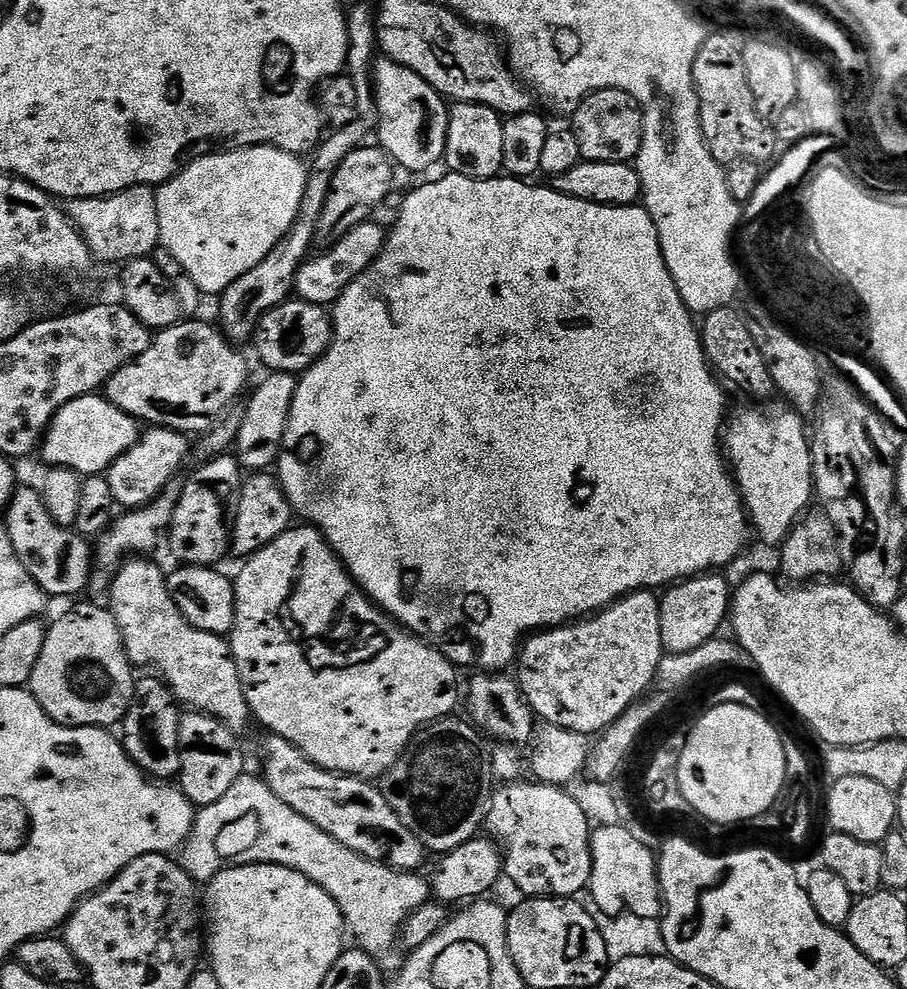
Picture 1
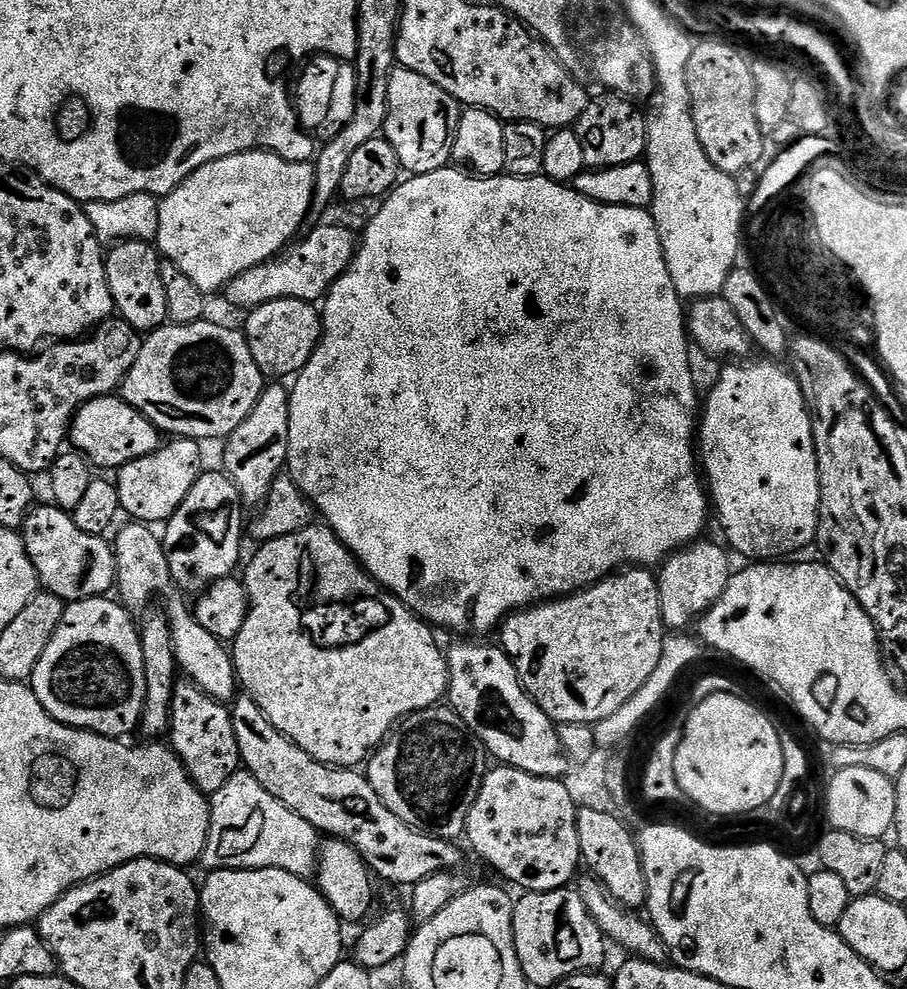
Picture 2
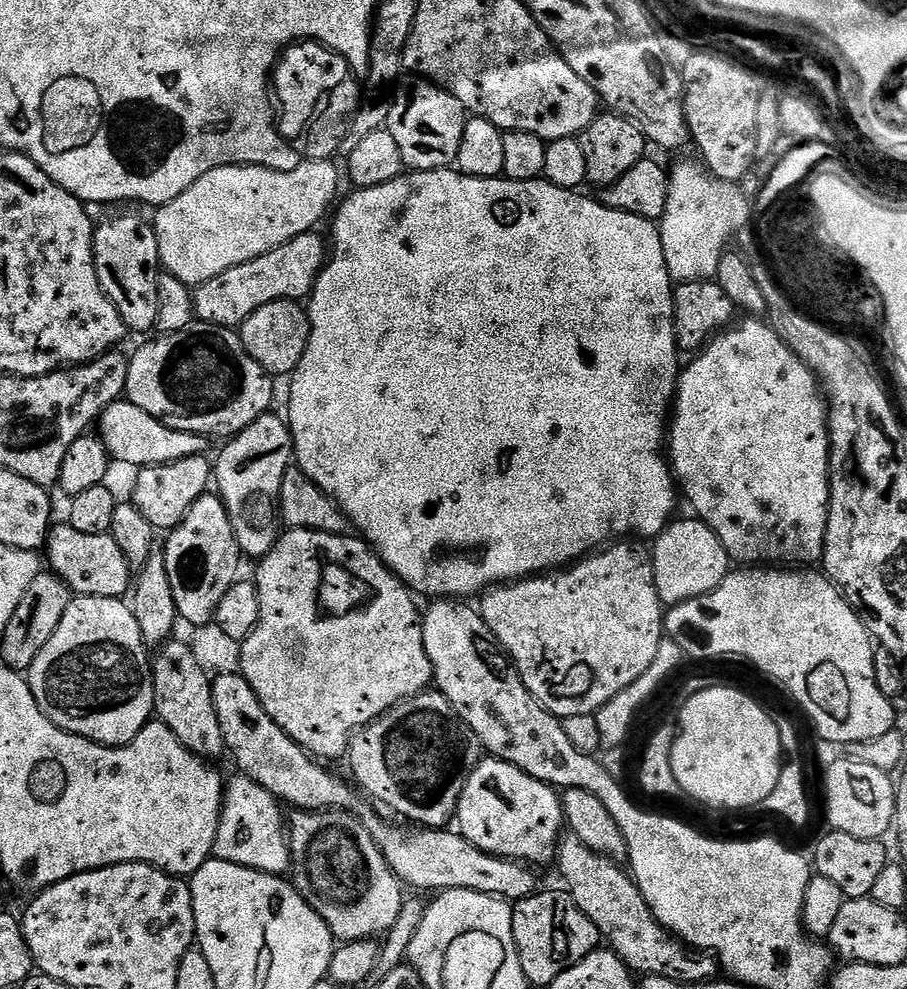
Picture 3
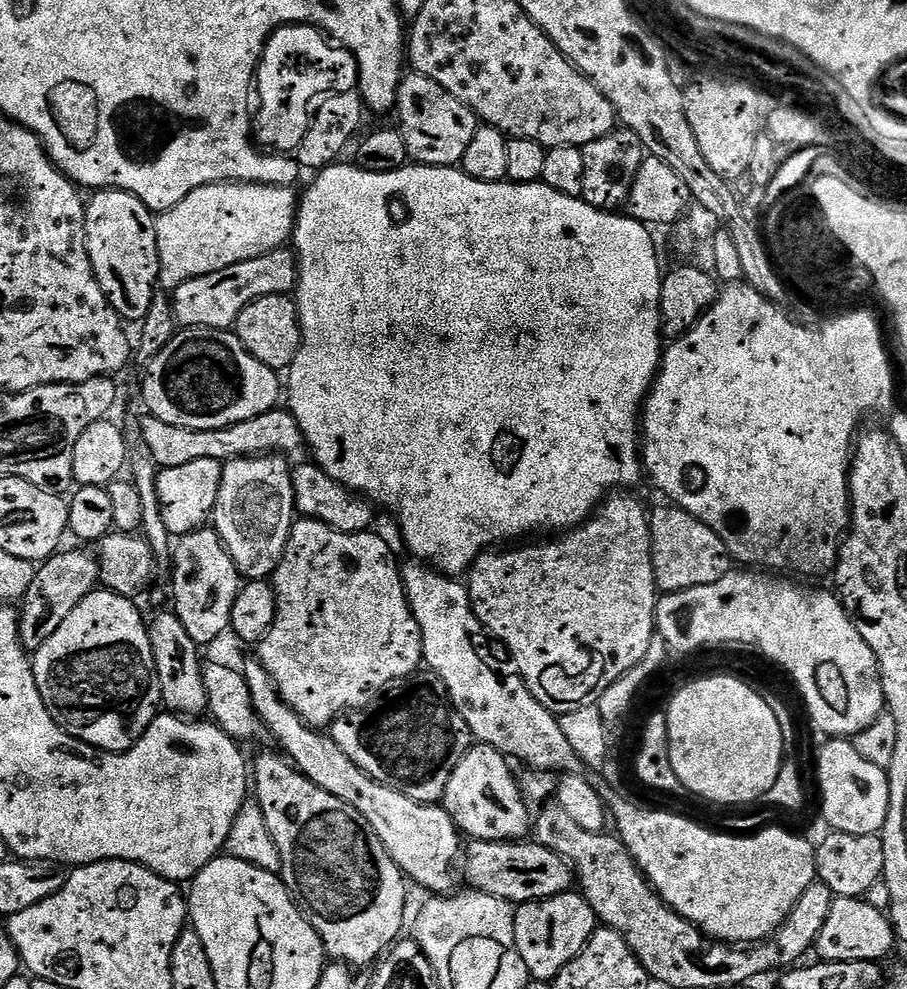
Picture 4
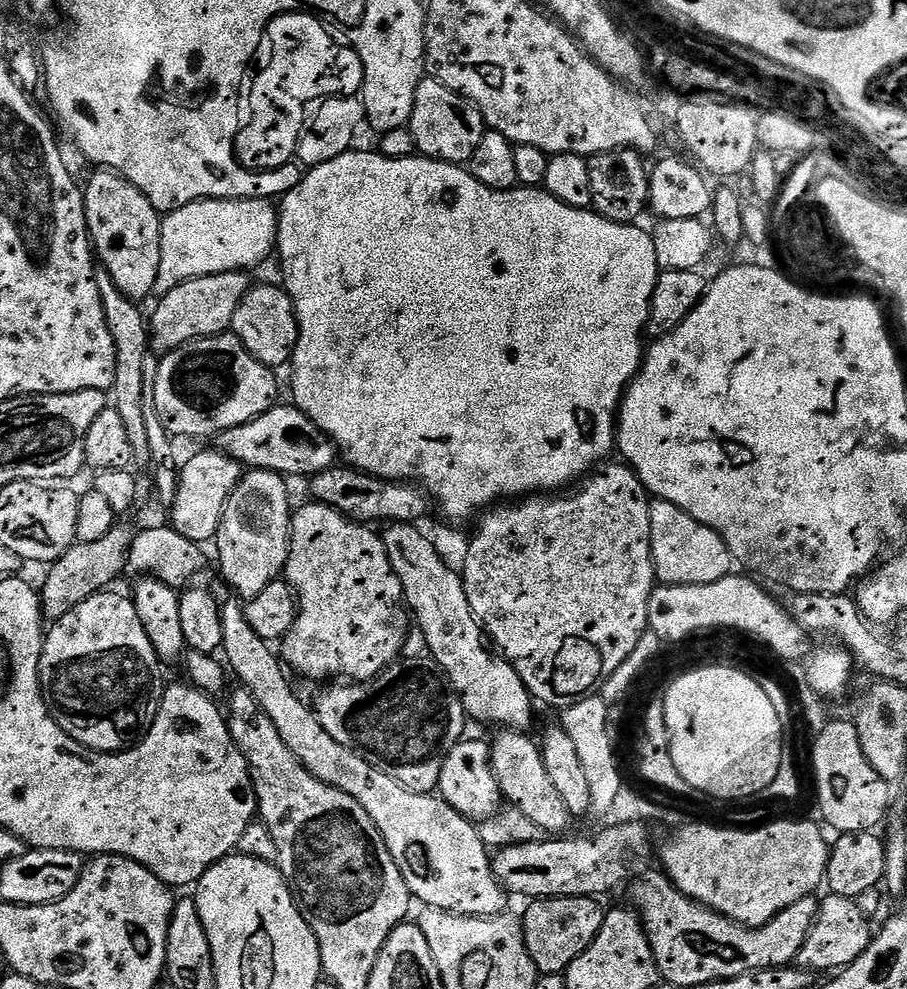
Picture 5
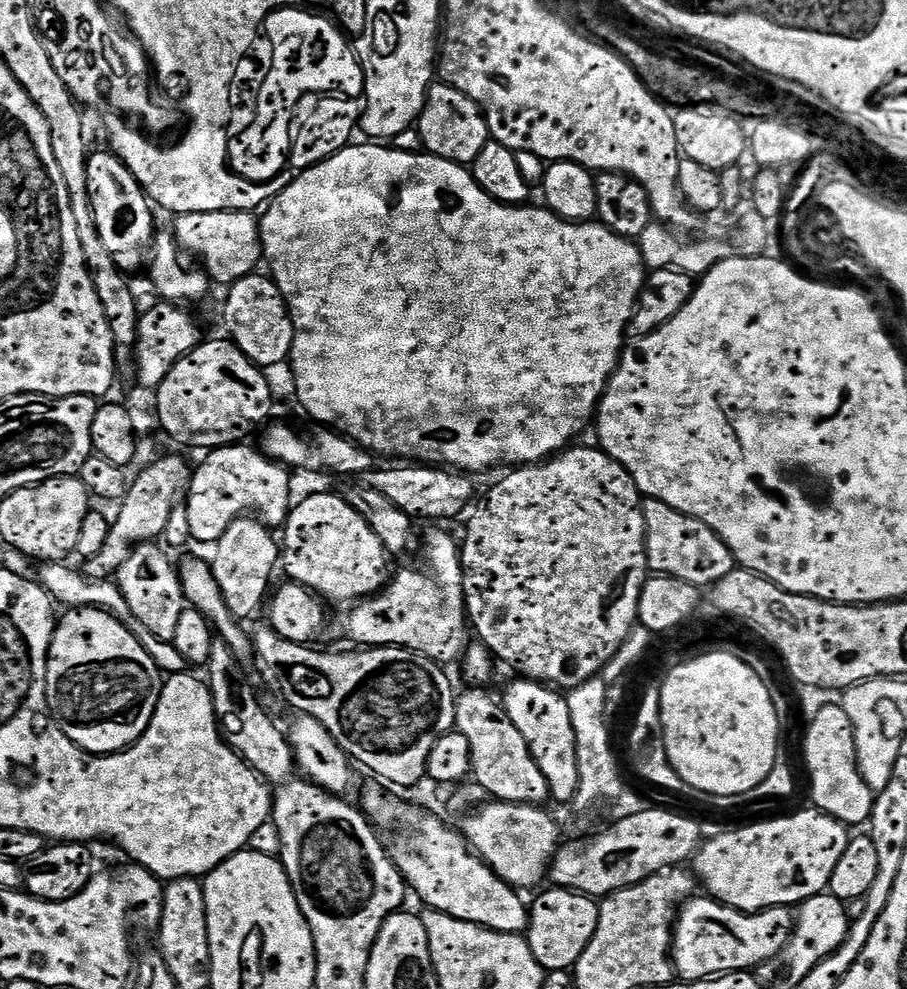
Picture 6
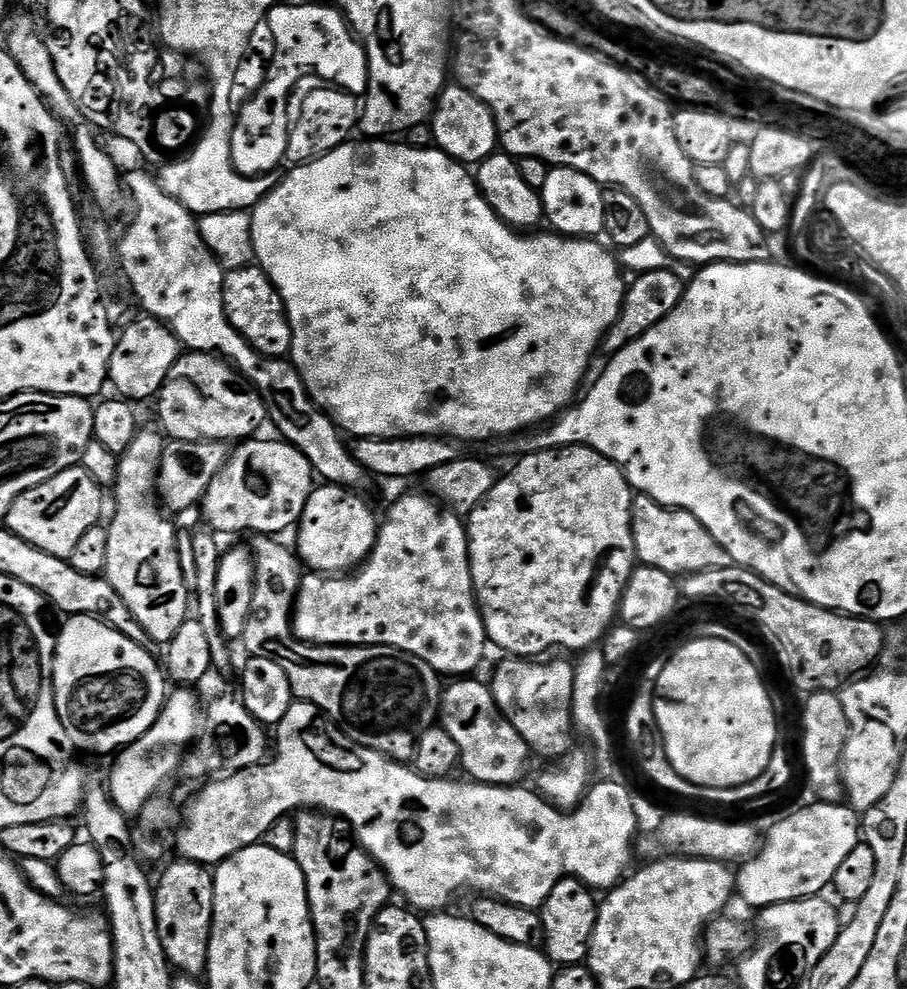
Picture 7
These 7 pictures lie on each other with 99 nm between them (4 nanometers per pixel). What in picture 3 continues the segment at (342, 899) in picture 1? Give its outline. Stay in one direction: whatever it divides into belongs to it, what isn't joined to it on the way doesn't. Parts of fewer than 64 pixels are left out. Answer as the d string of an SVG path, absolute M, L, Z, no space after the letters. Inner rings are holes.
M236 774L233 780L229 779L224 790L224 808L220 811L218 838L214 840L215 859L284 876L292 867L292 849L288 846L286 816L280 813L280 808L281 801L249 776Z

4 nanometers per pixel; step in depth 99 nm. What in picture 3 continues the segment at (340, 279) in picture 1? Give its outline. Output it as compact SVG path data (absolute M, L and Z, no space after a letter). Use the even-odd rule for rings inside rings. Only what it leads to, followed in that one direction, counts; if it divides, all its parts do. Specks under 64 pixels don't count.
M313 230L298 234L290 242L250 262L242 262L242 266L234 266L218 274L218 278L210 278L210 282L199 285L194 292L196 320L236 330L246 322L246 318L250 318L250 314L254 314L254 310L270 302L307 301L330 256L329 245L326 240L324 245L324 240L318 233L319 231Z

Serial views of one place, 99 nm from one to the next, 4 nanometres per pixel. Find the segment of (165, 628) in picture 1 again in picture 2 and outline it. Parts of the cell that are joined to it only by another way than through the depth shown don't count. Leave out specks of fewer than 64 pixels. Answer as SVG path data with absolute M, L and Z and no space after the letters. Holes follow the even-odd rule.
M139 522L128 525L114 539L116 554L116 586L119 603L129 610L144 610L149 607L151 596L161 596L163 611L172 625L172 646L176 655L177 669L192 683L198 685L210 698L228 702L237 695L236 667L232 665L232 653L210 630L202 630L193 609L184 605L185 597L178 594L172 582L170 566L166 558L164 541L156 536L151 527ZM184 599L184 600L183 600Z

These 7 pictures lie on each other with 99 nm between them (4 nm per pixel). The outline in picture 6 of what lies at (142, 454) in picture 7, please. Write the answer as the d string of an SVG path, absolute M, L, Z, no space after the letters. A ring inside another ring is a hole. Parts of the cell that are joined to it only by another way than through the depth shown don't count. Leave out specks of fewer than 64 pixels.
M156 542L138 545L120 568L118 583L134 618L147 626L150 634L158 634L160 640L171 641L178 626L178 618L182 618L184 613L186 601L177 565L174 560L172 564L171 558L158 545Z

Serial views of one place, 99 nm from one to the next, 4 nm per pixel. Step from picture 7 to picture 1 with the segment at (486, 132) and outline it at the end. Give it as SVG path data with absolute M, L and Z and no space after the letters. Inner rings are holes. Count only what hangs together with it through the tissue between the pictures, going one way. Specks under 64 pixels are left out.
M387 58L372 61L372 91L376 94L379 147L408 172L424 172L444 159L449 105L414 70Z

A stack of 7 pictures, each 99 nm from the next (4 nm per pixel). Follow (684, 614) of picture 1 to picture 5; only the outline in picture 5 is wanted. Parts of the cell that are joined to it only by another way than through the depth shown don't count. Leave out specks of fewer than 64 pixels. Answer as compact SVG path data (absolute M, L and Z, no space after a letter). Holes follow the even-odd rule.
M659 498L650 503L650 542L656 579L661 585L702 586L730 575L734 561L726 542L686 510Z

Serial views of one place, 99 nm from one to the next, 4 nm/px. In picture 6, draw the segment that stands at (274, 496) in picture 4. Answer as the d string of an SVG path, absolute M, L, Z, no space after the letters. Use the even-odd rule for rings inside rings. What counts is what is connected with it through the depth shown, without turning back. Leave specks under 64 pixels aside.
M241 518L236 520L226 534L214 545L216 557L211 557L212 573L222 590L222 598L226 598L226 606L241 622L248 622L248 619L256 611L263 609L266 604L266 597L269 595L268 579L272 571L278 568L278 561L282 556L282 548L271 536L269 525L256 518Z

